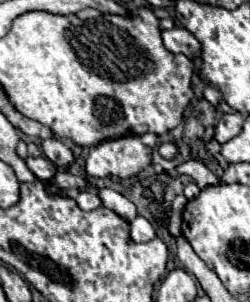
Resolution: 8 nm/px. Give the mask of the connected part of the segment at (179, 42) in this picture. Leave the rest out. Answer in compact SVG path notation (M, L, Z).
M173 27L169 31L161 31L161 39L165 49L171 53L183 53L189 59L199 55L199 41L183 27Z

